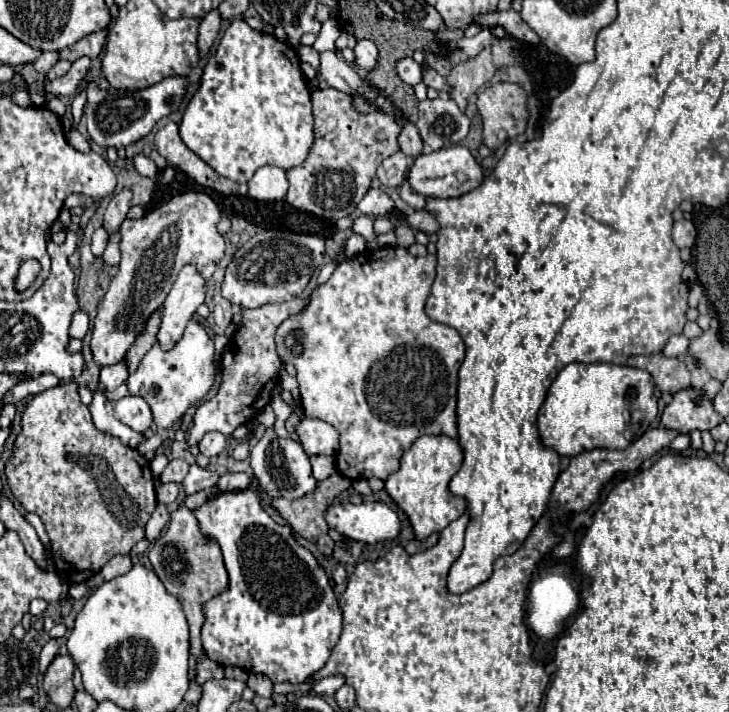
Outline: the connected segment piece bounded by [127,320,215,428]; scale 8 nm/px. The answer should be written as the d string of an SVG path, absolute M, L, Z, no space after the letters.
M189 320L183 336L173 344L171 350L163 350L157 344L143 356L137 372L129 376L127 388L129 394L145 398L149 404L155 424L159 428L171 428L177 420L183 418L189 406L199 402L215 380L215 348L213 340L197 320Z

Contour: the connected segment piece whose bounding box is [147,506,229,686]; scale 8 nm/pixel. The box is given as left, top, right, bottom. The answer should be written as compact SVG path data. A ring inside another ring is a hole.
M179 506L177 510L171 512L169 528L153 542L147 558L149 558L155 574L167 588L167 592L179 600L179 604L187 616L187 622L191 628L189 652L197 660L197 670L195 670L193 682L203 686L211 678L223 678L223 666L219 666L217 662L213 662L205 656L201 638L199 638L201 626L205 624L205 614L203 614L205 602L209 602L213 596L219 596L221 592L225 592L227 584L229 584L219 544L215 540L209 540L201 532L199 520L195 518L195 510L189 510L187 506Z

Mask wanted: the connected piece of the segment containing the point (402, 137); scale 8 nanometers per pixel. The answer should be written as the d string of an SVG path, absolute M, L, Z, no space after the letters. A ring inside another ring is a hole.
M403 122L403 130L399 134L399 146L401 146L401 152L407 154L407 156L419 156L421 154L423 140L421 140L415 124Z

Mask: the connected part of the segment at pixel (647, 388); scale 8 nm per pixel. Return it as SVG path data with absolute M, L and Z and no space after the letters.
M575 362L575 364L567 364L567 366L557 374L557 378L553 380L553 384L551 384L551 388L549 388L549 392L547 392L547 398L545 398L545 402L543 402L541 410L539 410L537 428L539 428L541 442L543 442L543 446L545 446L545 448L555 450L561 458L573 458L573 456L577 456L577 454L581 454L581 452L589 452L589 450L595 450L595 448L623 450L623 448L627 448L627 446L629 446L629 440L625 438L625 434L623 434L623 432L625 432L625 428L627 428L627 412L629 412L629 408L631 408L633 404L637 404L637 406L647 406L647 408L657 408L655 384L653 384L653 378L651 378L651 374L649 374L647 370L629 368L629 366L615 366L615 364L605 364L605 362L601 362L601 364L577 364L577 362Z

